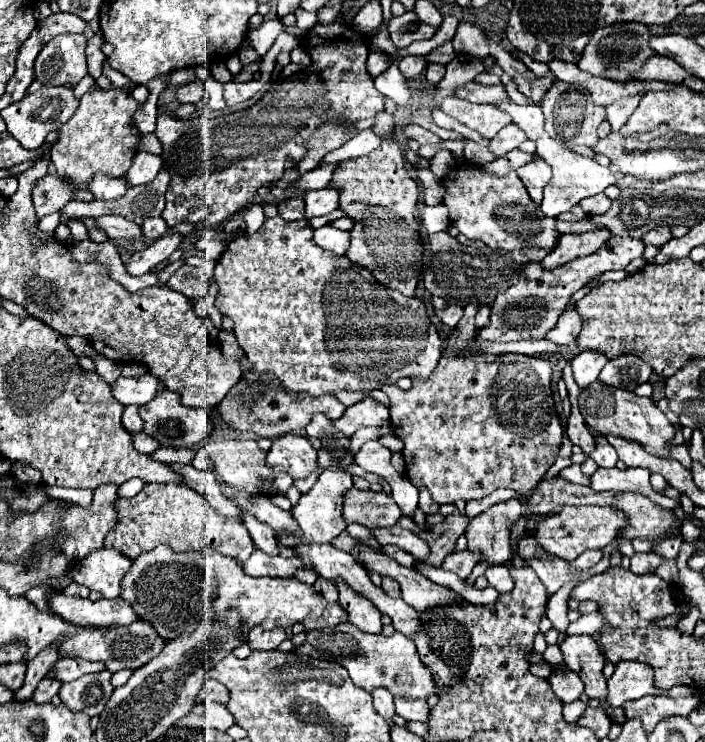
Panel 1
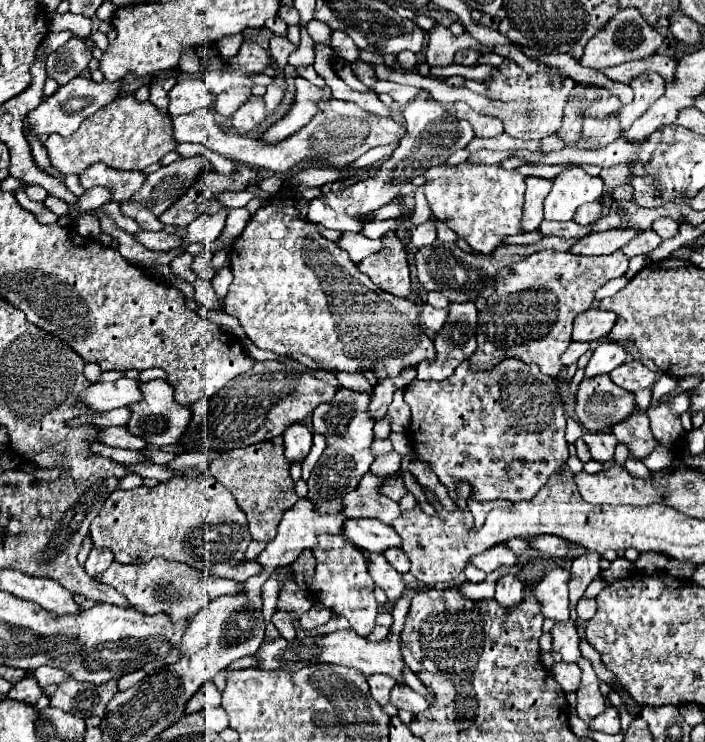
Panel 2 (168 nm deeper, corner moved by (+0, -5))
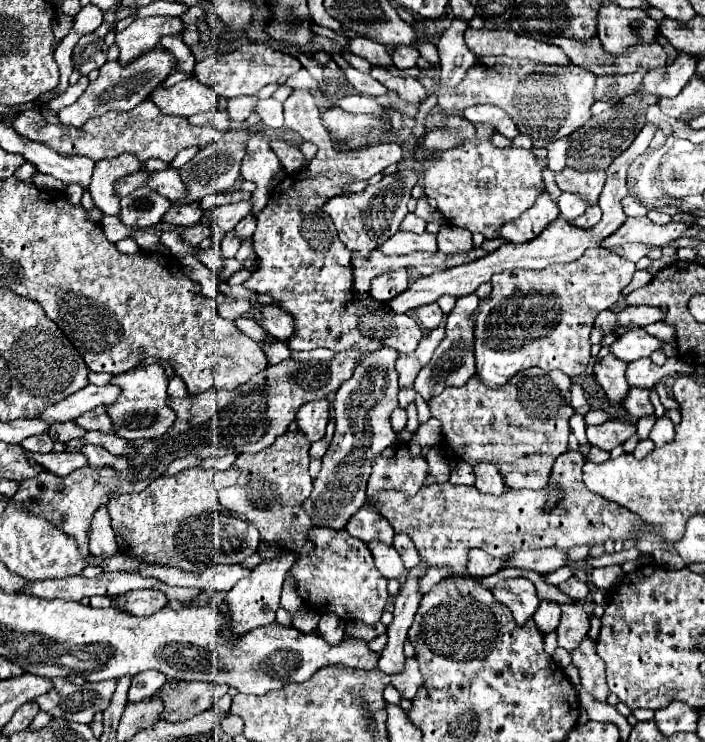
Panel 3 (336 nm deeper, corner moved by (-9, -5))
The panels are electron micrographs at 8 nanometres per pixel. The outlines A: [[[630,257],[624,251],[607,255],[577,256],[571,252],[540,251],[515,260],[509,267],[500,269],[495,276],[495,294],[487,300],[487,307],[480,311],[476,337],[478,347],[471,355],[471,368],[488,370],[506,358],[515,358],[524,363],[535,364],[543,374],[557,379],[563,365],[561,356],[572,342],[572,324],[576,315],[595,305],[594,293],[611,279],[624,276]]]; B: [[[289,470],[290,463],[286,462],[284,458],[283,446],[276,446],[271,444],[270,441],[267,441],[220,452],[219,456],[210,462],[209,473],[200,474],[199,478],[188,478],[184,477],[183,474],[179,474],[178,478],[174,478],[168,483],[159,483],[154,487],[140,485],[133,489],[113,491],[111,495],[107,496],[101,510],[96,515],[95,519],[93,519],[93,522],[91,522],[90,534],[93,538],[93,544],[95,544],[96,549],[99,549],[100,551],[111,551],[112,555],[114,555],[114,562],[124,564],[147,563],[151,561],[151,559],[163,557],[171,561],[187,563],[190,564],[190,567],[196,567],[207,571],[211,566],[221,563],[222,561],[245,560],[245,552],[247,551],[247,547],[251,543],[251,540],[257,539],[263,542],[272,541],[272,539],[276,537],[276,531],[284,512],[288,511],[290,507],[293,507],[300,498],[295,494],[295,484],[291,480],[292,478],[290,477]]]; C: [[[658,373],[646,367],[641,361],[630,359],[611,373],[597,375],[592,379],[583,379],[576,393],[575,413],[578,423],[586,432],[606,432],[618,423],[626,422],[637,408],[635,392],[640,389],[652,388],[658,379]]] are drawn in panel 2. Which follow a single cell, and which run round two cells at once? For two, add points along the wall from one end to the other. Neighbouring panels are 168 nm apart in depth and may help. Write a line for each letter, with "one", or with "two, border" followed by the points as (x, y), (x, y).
A: one
B: two, border (208, 474), (214, 476), (230, 492), (245, 516), (248, 531), (252, 538)
C: two, border (608, 373), (608, 376), (618, 386), (624, 390), (629, 390), (633, 394)

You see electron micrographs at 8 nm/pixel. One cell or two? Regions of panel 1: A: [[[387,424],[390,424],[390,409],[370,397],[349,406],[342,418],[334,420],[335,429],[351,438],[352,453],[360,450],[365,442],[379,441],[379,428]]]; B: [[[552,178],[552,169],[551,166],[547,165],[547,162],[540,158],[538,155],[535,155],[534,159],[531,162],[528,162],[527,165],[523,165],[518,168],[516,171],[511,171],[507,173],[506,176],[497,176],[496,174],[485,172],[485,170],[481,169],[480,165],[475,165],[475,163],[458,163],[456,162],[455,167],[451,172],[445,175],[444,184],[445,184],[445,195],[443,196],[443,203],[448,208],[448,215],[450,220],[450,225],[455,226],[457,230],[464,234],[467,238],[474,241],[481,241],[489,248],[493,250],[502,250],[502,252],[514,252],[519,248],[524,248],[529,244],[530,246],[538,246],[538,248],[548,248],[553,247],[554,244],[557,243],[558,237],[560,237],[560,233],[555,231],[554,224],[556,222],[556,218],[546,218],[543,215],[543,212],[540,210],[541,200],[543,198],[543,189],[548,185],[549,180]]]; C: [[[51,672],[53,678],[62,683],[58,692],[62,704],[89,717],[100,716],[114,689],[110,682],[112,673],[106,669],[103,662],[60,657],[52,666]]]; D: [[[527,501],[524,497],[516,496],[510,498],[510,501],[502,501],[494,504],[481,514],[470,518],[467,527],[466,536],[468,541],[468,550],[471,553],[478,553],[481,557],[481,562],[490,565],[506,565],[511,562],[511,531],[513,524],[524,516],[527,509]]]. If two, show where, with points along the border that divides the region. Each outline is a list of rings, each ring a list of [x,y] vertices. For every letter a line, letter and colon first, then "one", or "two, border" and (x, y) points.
A: two, border (379, 427), (376, 425), (365, 426), (349, 436)
B: two, border (516, 171), (515, 173), (524, 185), (528, 195), (538, 205)
C: two, border (105, 669), (86, 673), (74, 680), (62, 683)
D: one

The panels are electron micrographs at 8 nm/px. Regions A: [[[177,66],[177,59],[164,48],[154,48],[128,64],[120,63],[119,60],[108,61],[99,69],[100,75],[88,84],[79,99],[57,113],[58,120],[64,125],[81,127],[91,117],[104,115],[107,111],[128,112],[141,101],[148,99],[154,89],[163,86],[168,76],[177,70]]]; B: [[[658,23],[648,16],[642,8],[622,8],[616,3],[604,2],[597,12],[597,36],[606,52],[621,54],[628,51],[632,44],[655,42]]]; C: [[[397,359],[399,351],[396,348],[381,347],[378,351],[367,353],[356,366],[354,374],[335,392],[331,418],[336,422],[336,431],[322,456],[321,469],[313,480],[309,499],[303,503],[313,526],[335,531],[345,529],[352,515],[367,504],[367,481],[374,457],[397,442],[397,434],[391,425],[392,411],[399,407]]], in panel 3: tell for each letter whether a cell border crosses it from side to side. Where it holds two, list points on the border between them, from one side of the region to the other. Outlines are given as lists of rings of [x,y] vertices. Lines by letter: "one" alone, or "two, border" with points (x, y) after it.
A: one
B: one
C: one

